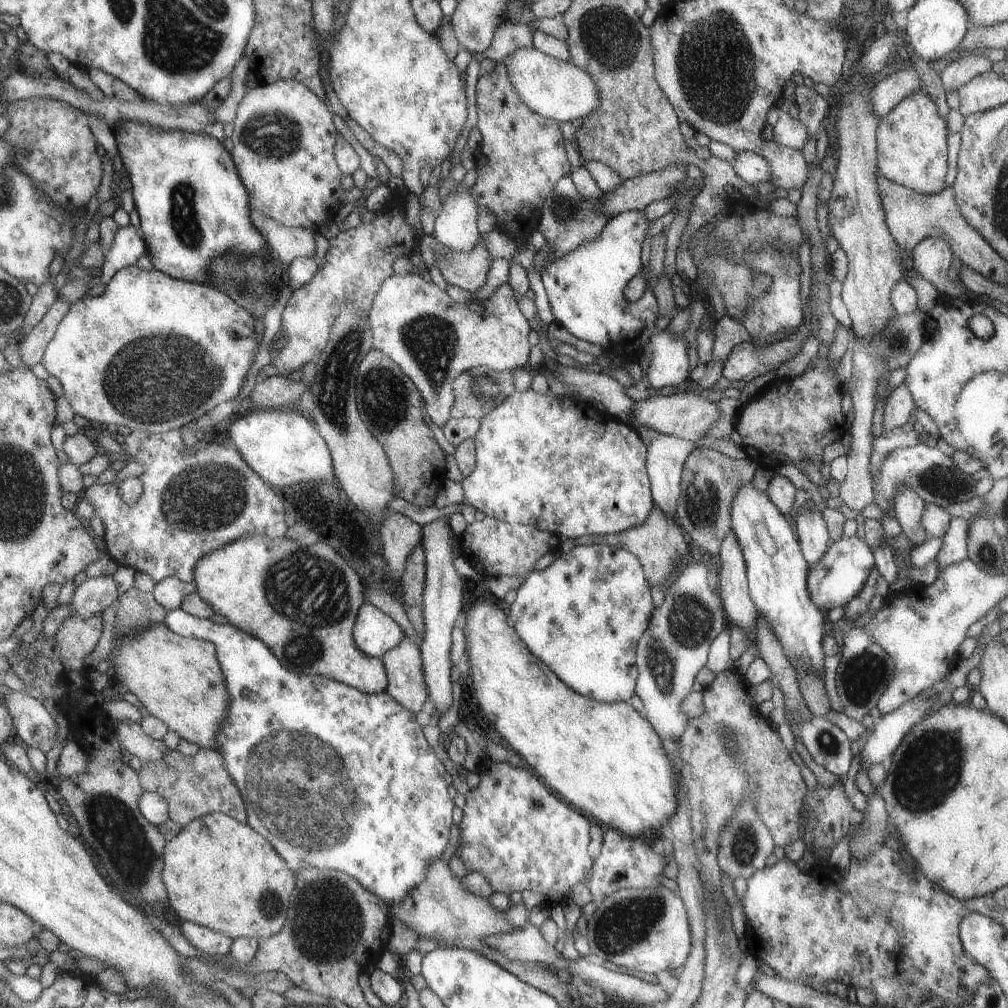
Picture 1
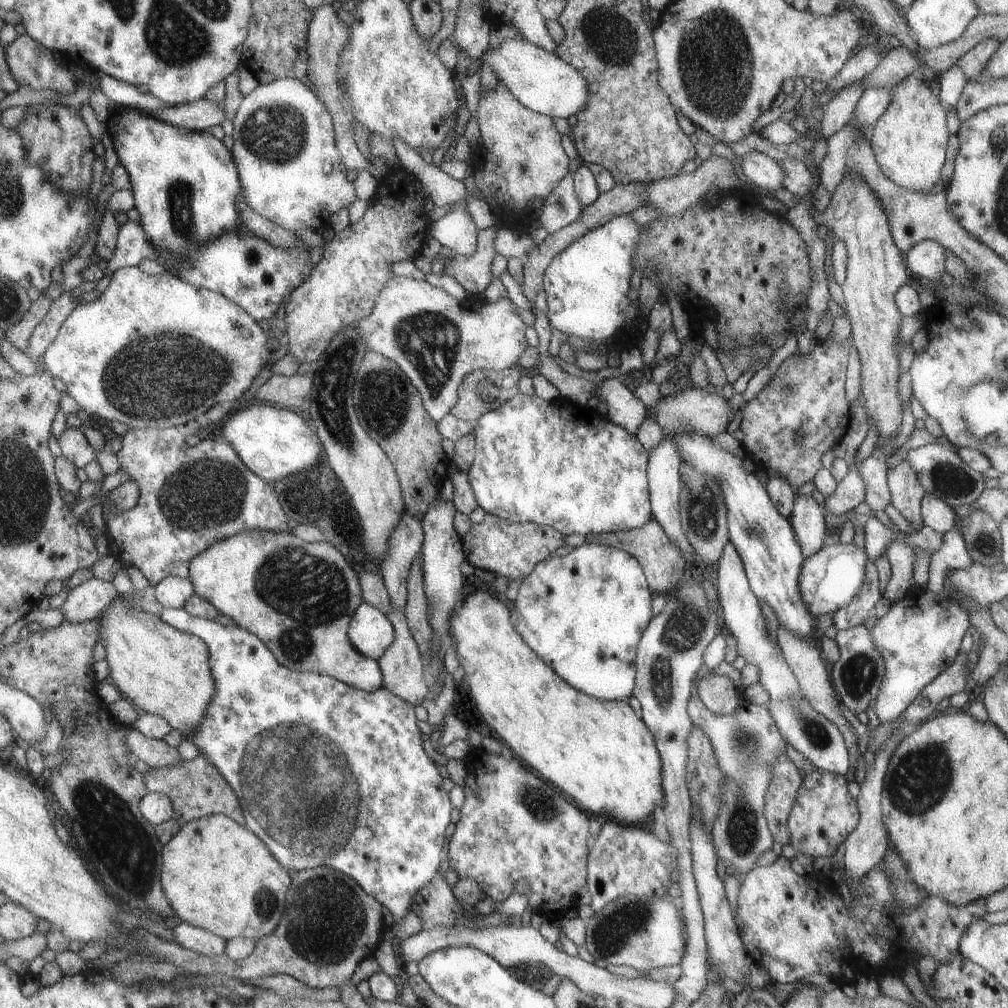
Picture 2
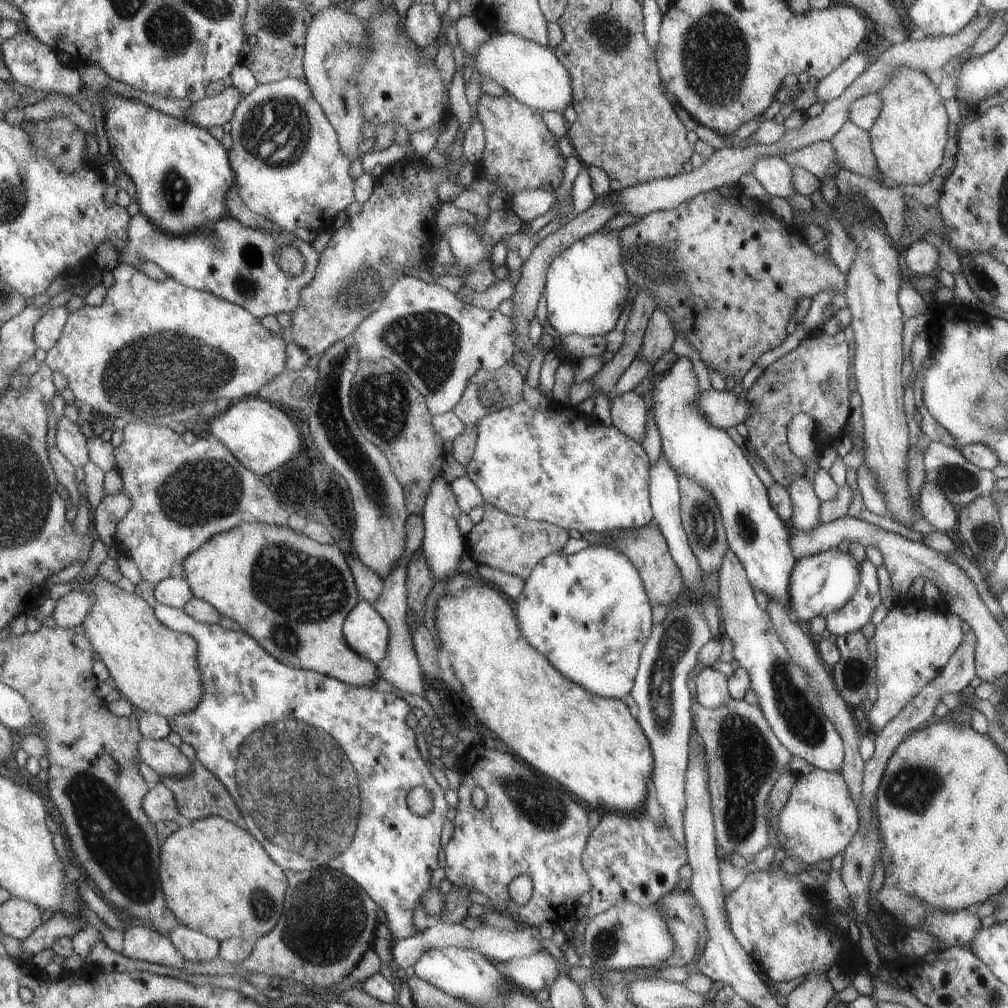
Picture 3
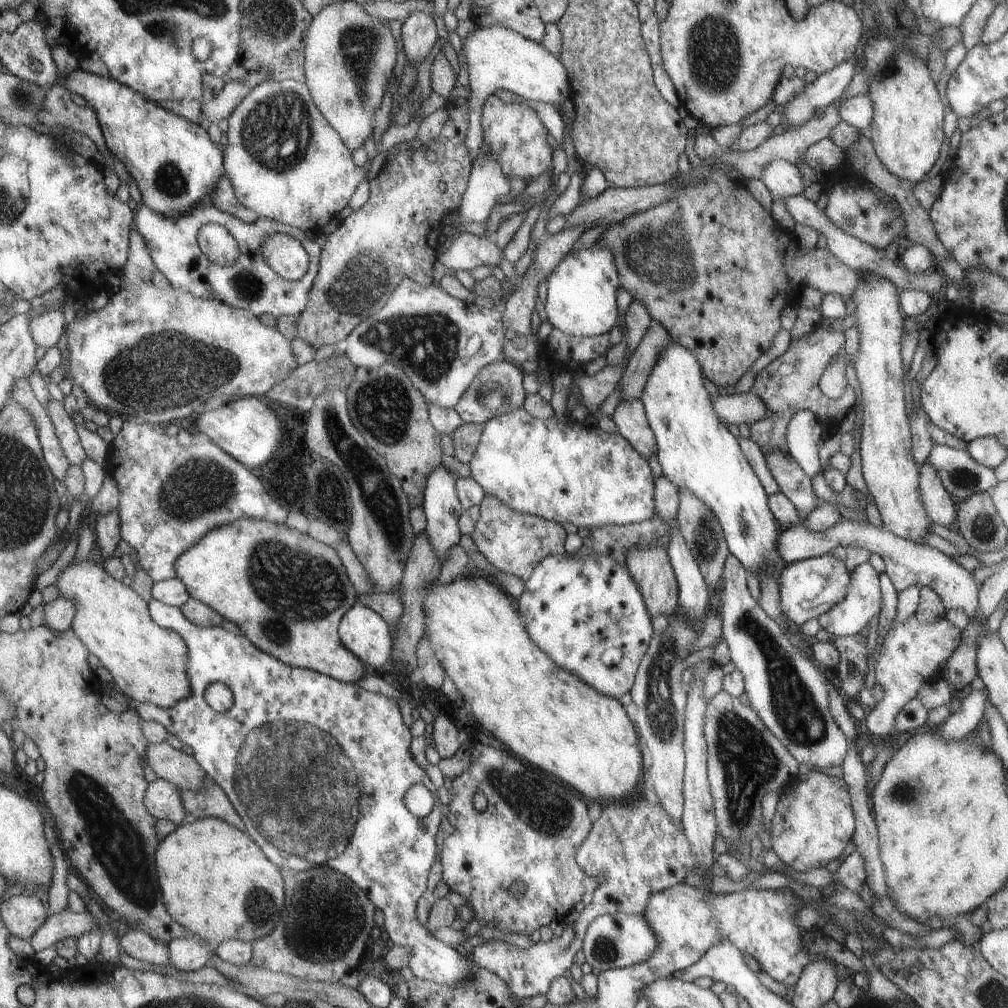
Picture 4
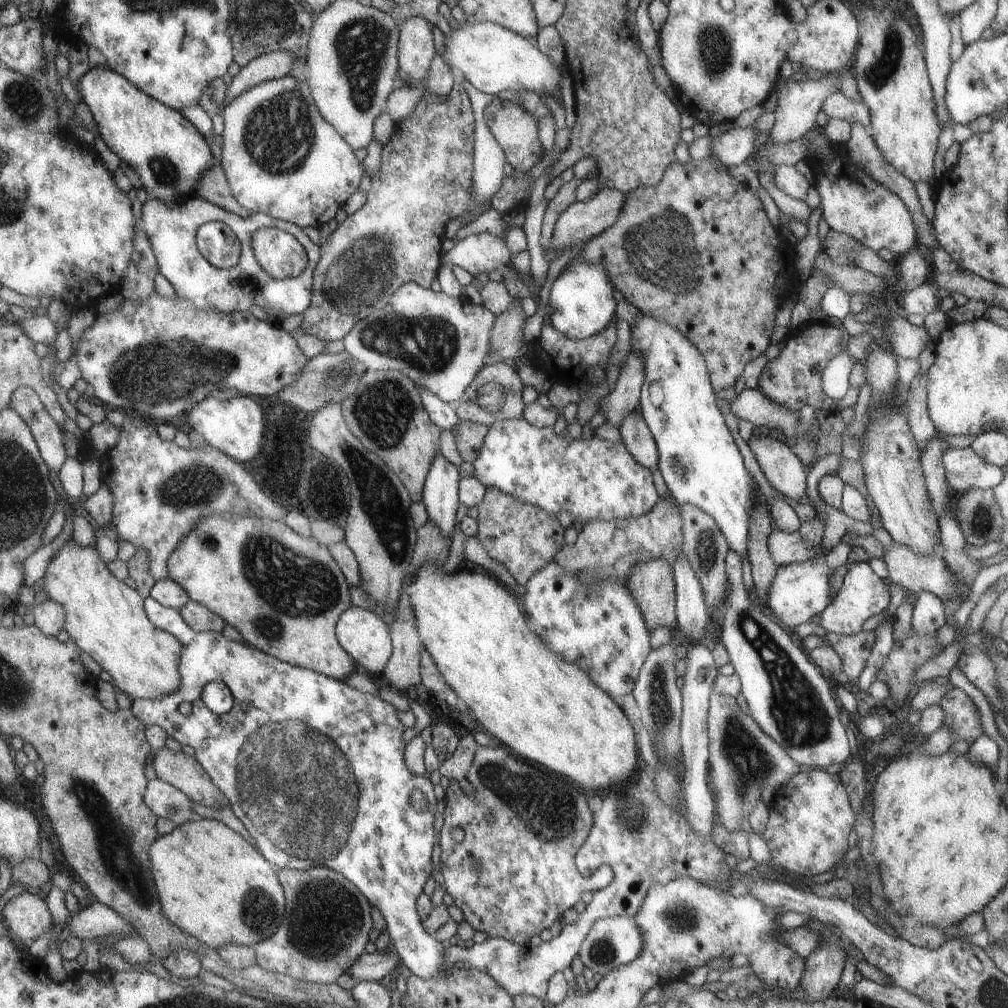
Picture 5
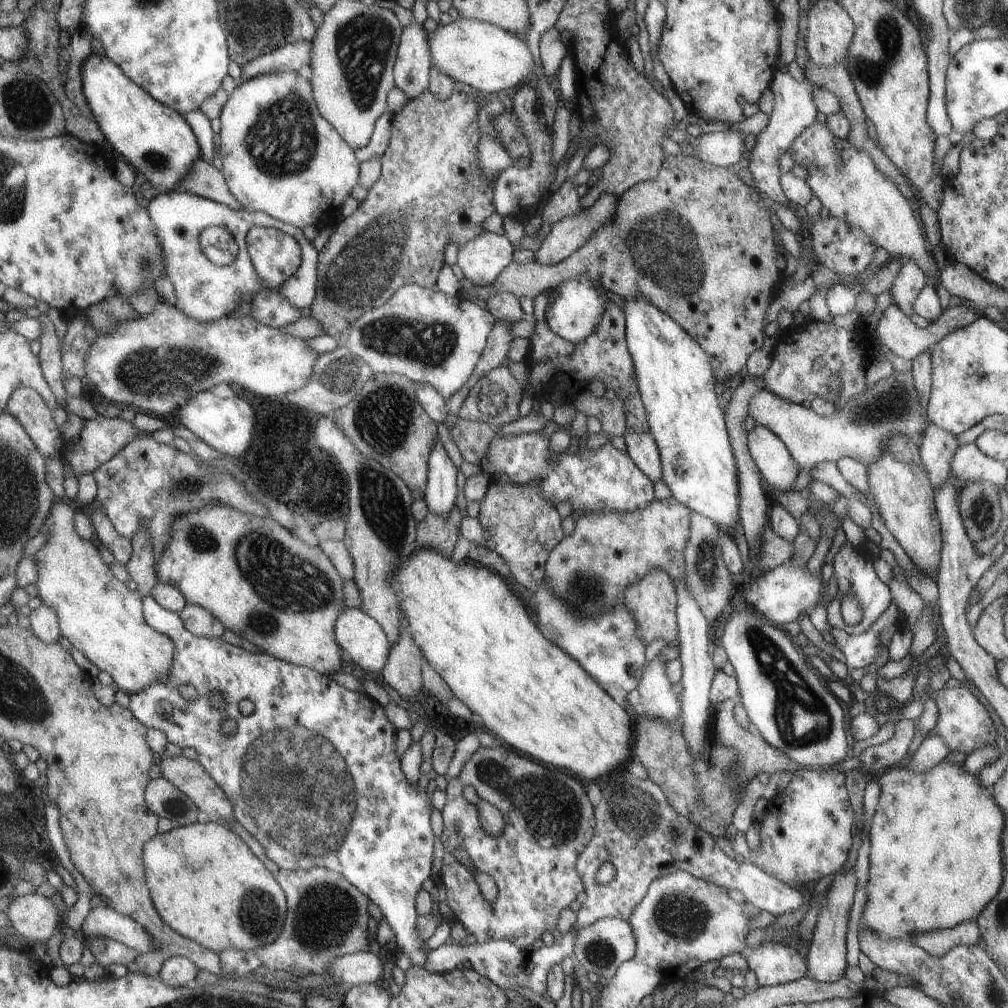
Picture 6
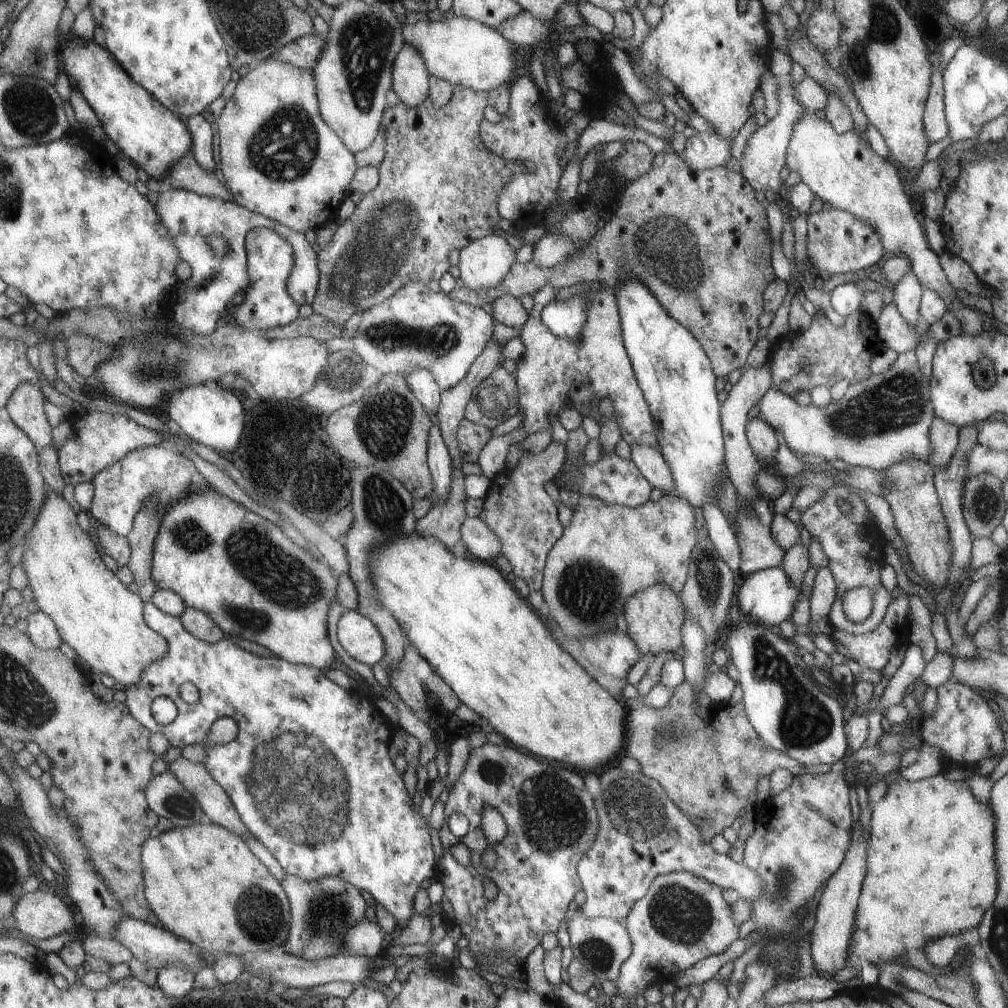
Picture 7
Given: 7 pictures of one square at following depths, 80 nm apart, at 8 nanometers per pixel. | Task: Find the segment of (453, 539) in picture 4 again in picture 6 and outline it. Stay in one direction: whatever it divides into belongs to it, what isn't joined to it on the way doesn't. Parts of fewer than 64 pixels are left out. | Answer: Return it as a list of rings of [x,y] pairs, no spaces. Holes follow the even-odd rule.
[[[437,438],[428,456],[428,480],[422,497],[429,513],[446,515],[455,504],[455,496],[457,470]]]

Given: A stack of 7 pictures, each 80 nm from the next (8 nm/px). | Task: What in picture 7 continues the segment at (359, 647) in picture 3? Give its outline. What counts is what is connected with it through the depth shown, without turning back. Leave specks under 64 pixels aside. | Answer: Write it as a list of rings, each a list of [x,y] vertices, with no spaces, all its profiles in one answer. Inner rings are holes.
[[[344,609],[335,628],[339,644],[353,660],[371,667],[384,656],[384,639],[379,629],[356,610]]]

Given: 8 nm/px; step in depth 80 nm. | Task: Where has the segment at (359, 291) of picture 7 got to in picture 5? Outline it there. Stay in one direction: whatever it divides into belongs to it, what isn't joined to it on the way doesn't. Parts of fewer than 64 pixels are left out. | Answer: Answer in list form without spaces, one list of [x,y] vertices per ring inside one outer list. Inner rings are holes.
[[[458,77],[445,97],[434,96],[427,90],[423,92],[415,109],[394,125],[393,132],[380,150],[380,167],[370,178],[363,206],[348,213],[320,244],[320,258],[312,276],[310,303],[299,326],[302,334],[311,334],[324,342],[343,338],[370,312],[383,308],[400,284],[412,282],[421,288],[429,288],[441,265],[440,246],[447,236],[446,224],[472,210],[474,114]]]

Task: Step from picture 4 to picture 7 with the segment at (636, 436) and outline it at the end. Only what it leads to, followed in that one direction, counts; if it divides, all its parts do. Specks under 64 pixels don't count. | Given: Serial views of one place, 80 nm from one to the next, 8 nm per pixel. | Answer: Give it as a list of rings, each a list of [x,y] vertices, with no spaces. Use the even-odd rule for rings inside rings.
[[[629,445],[630,460],[640,469],[649,484],[658,488],[662,493],[675,496],[673,479],[669,465],[664,461],[661,453],[653,447],[645,445]]]

